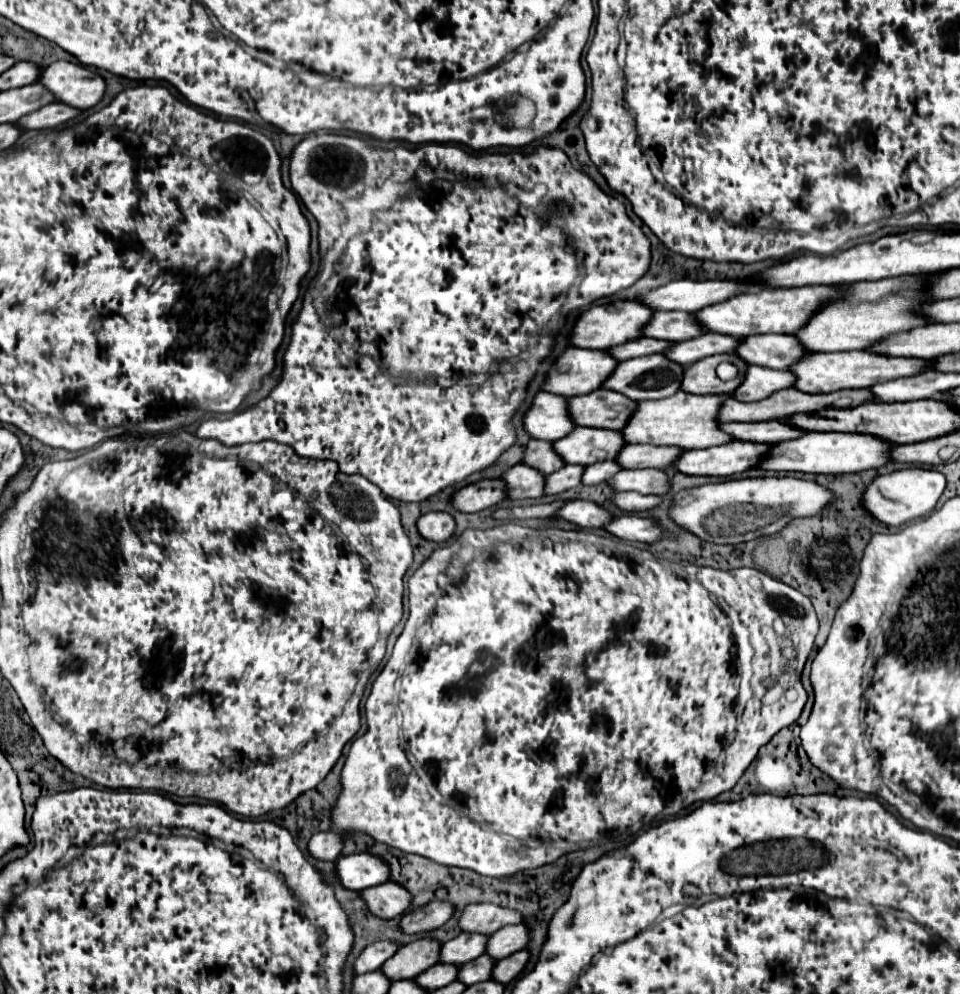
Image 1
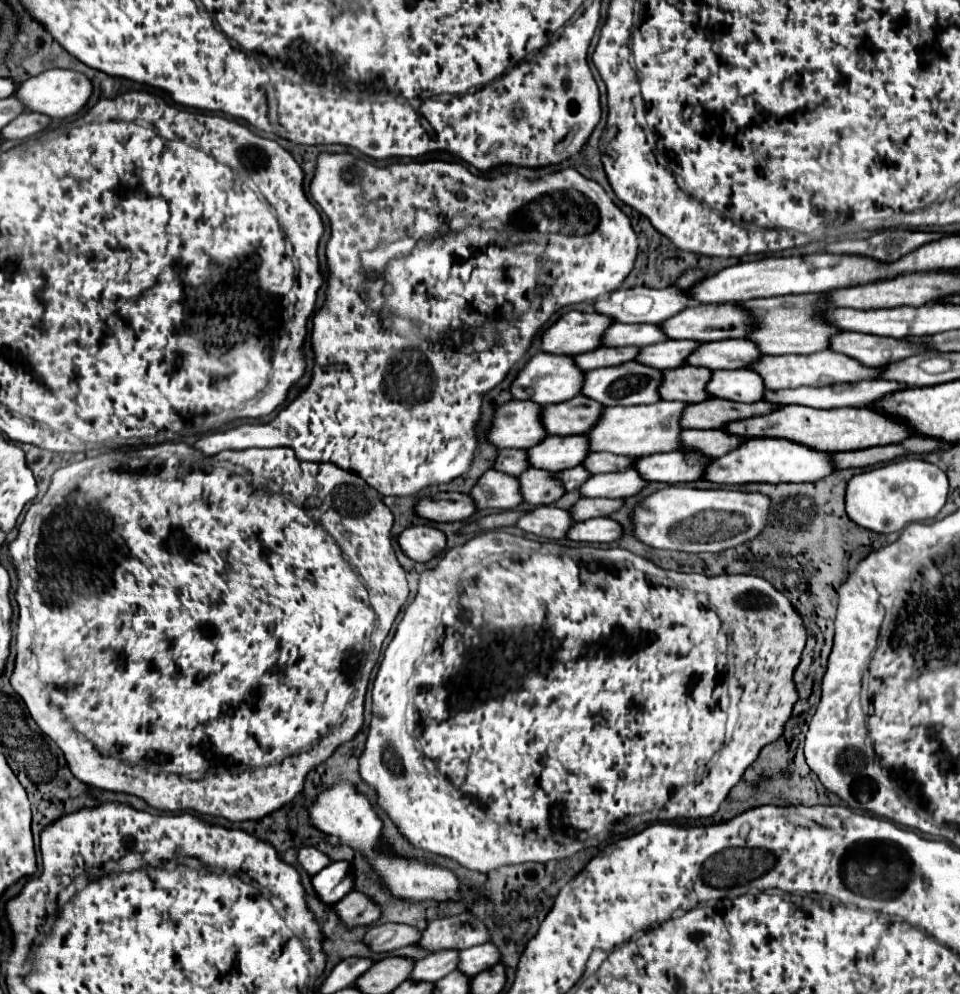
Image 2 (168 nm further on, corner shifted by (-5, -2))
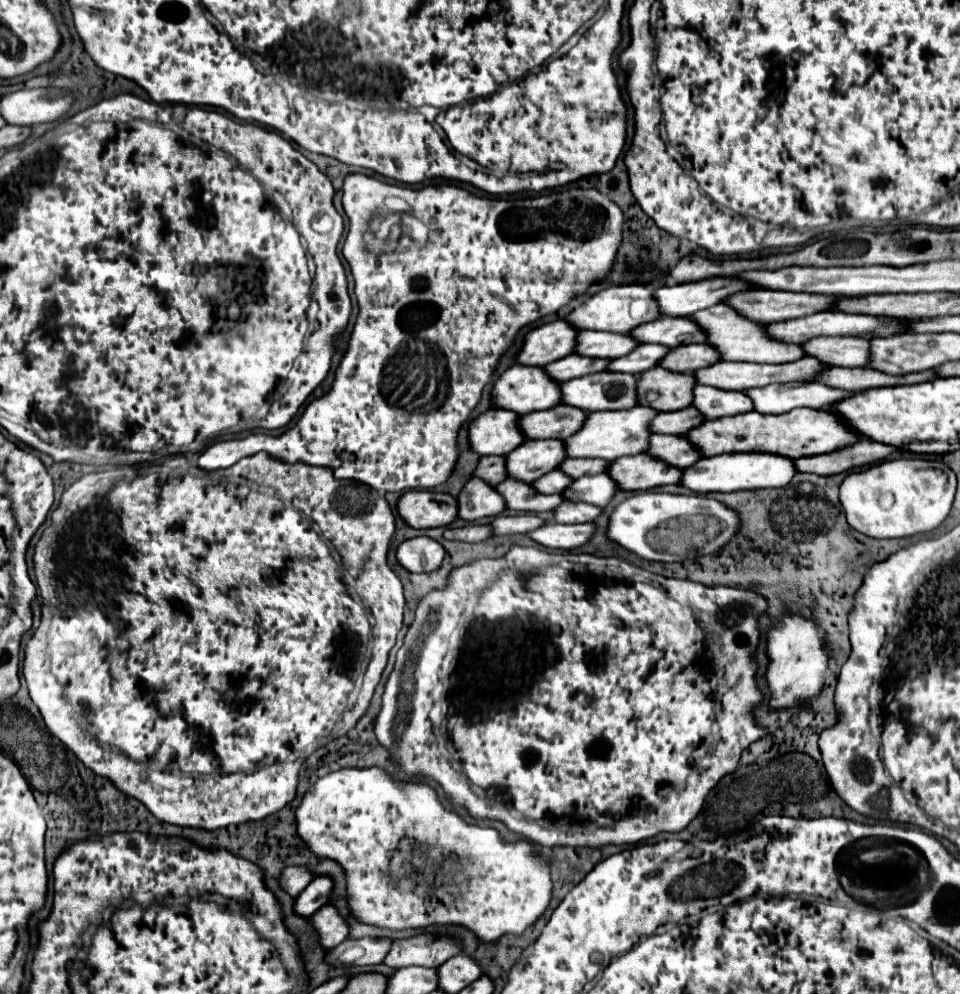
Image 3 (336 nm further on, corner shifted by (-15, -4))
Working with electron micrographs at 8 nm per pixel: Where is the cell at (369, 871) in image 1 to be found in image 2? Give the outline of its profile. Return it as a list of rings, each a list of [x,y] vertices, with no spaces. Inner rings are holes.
[[[334,861],[314,875],[312,885],[324,903],[338,903],[344,895],[354,891],[354,875],[348,861]]]

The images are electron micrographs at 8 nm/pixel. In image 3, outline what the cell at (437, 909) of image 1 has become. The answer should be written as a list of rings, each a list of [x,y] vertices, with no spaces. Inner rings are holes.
[[[364,937],[364,939],[346,939],[348,947],[350,945],[358,945],[364,949],[364,955],[360,959],[354,961],[354,965],[378,965],[382,963],[382,959],[386,957],[392,941],[390,939],[372,939],[372,937]]]

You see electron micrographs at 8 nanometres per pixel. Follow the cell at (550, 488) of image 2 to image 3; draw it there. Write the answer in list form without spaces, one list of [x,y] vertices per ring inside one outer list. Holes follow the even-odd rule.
[[[516,479],[502,481],[496,485],[496,491],[502,495],[506,509],[512,511],[552,511],[562,501],[562,495],[540,495],[528,483],[520,483]]]

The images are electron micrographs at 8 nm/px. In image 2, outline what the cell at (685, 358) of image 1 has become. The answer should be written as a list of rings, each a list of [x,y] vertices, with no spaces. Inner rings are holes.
[[[670,339],[666,343],[656,343],[642,349],[642,355],[638,355],[640,363],[650,363],[650,367],[662,367],[662,369],[674,369],[686,365],[688,357],[700,347],[700,343],[694,343],[692,339],[676,341]]]

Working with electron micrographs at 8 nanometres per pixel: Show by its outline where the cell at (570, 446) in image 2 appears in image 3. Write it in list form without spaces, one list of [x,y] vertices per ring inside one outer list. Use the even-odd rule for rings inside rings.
[[[526,439],[520,447],[506,455],[506,473],[512,479],[532,483],[544,473],[556,469],[566,459],[564,445],[558,439],[532,441]]]

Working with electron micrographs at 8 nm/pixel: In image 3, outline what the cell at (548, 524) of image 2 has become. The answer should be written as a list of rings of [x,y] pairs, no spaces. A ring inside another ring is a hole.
[[[518,513],[518,515],[500,515],[490,521],[492,535],[512,535],[512,533],[528,533],[536,527],[544,525],[544,521],[536,515]]]

